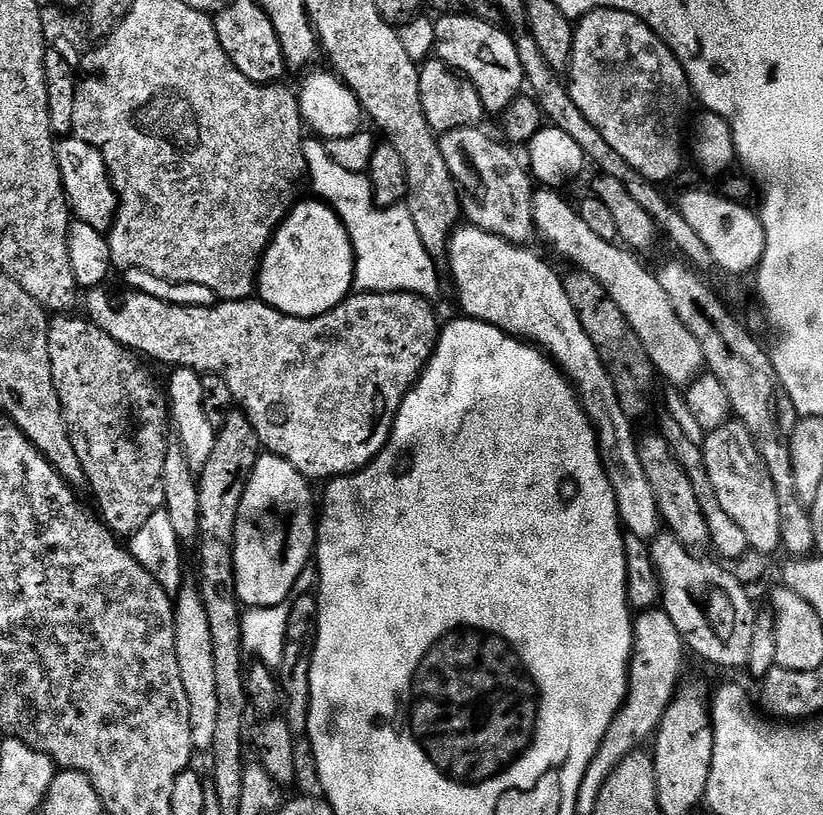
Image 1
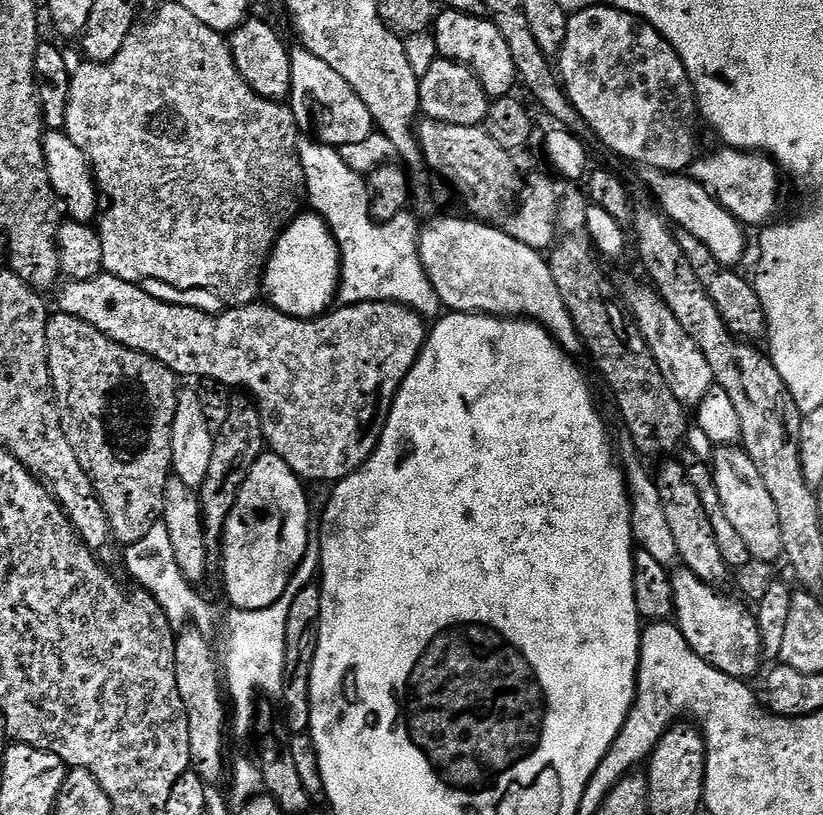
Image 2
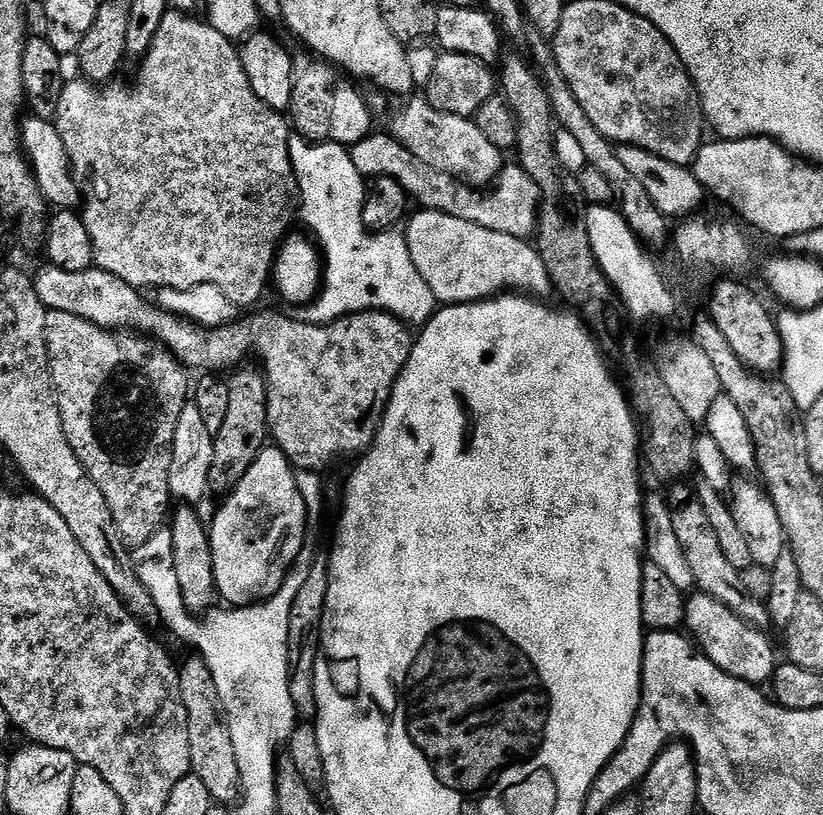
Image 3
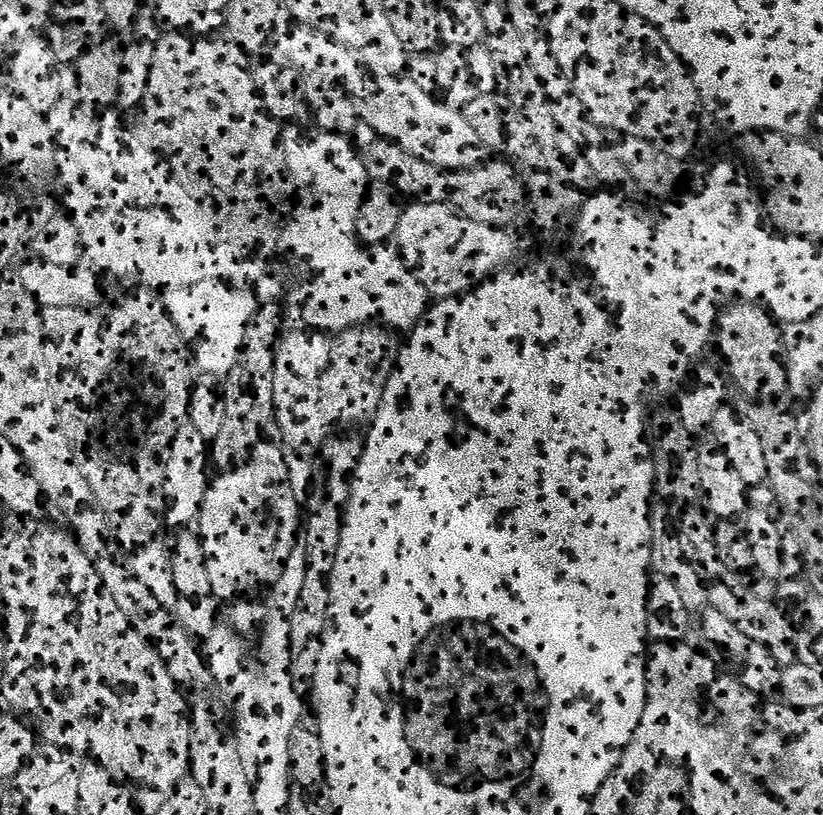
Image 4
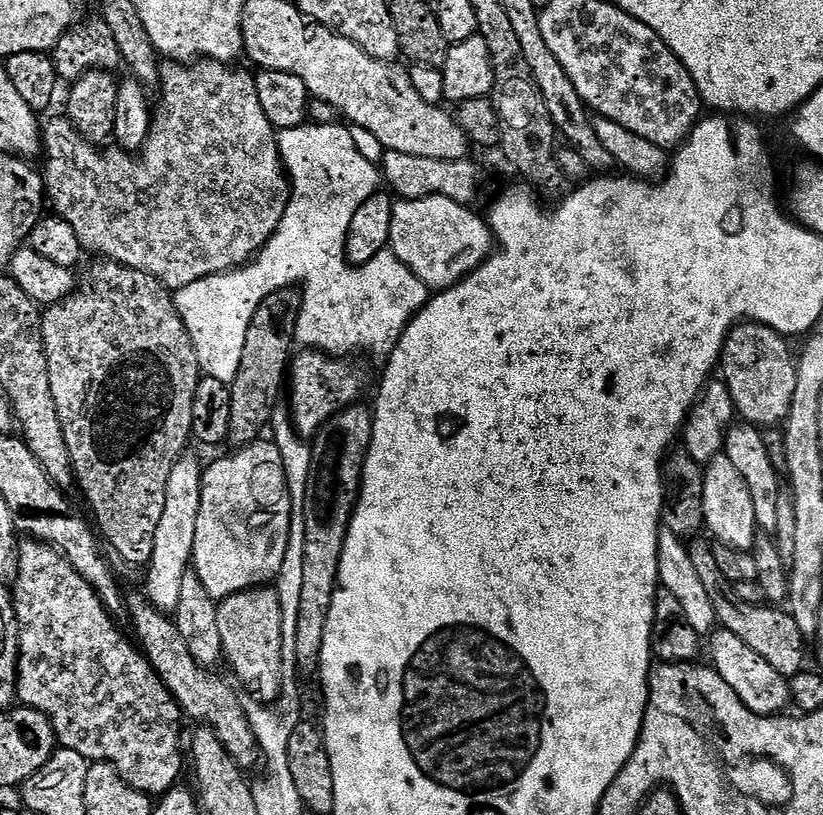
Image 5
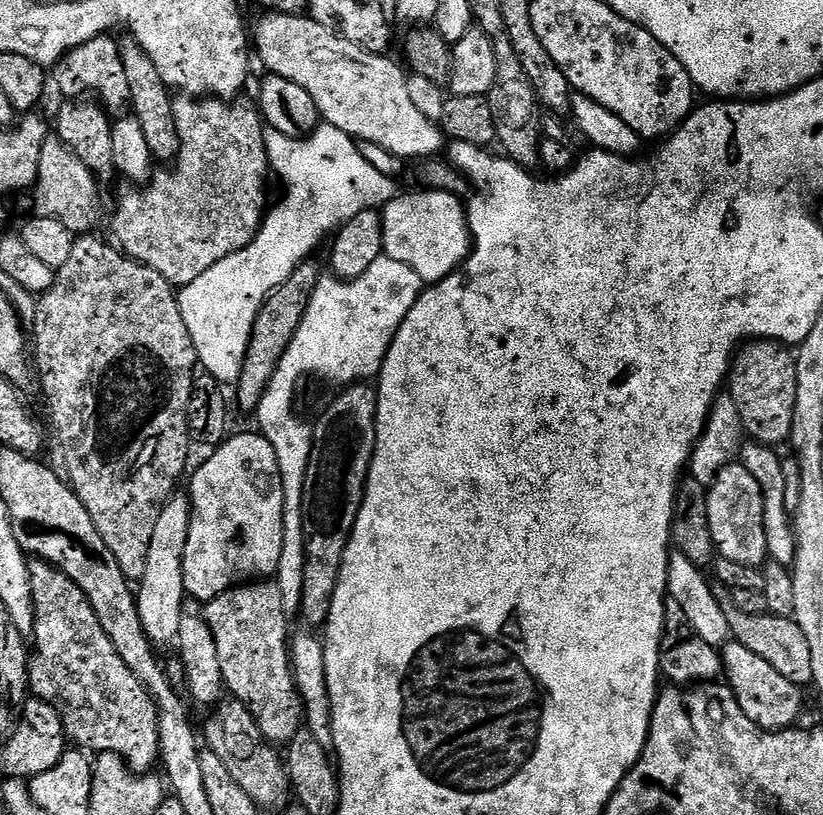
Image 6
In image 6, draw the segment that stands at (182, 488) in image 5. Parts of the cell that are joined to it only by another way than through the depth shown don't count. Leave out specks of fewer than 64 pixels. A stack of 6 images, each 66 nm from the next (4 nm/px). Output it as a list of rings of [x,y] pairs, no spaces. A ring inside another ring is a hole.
[[[176,494],[168,501],[162,514],[158,514],[158,522],[154,525],[154,538],[150,538],[150,554],[146,554],[146,574],[138,581],[138,614],[142,618],[144,633],[156,646],[171,645],[178,634],[178,622],[182,618],[186,599],[182,558],[186,552],[191,513],[187,495]]]

